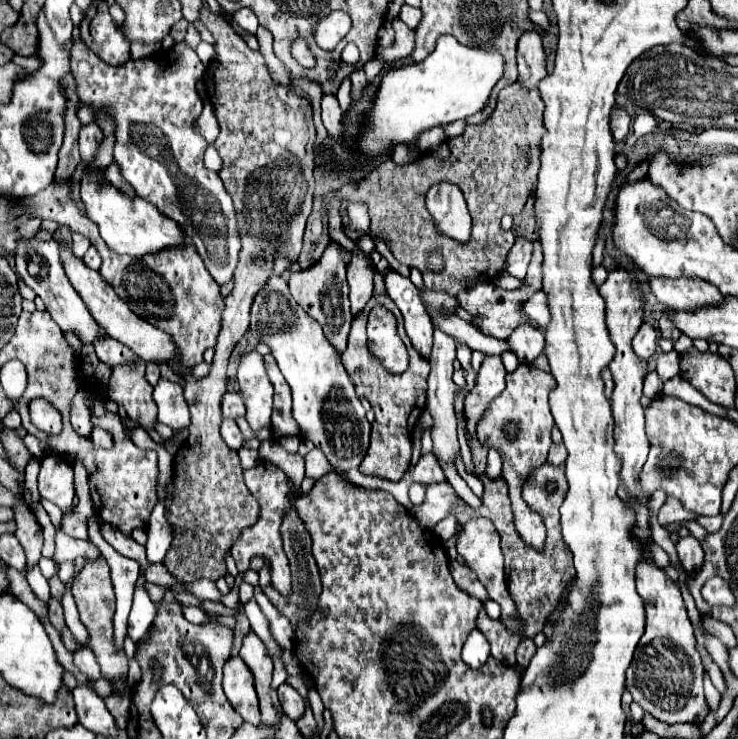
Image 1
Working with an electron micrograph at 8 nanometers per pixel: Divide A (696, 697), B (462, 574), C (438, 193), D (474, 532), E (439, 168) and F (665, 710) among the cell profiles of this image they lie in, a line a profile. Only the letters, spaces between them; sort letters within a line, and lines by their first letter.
A F
B
C
D
E

